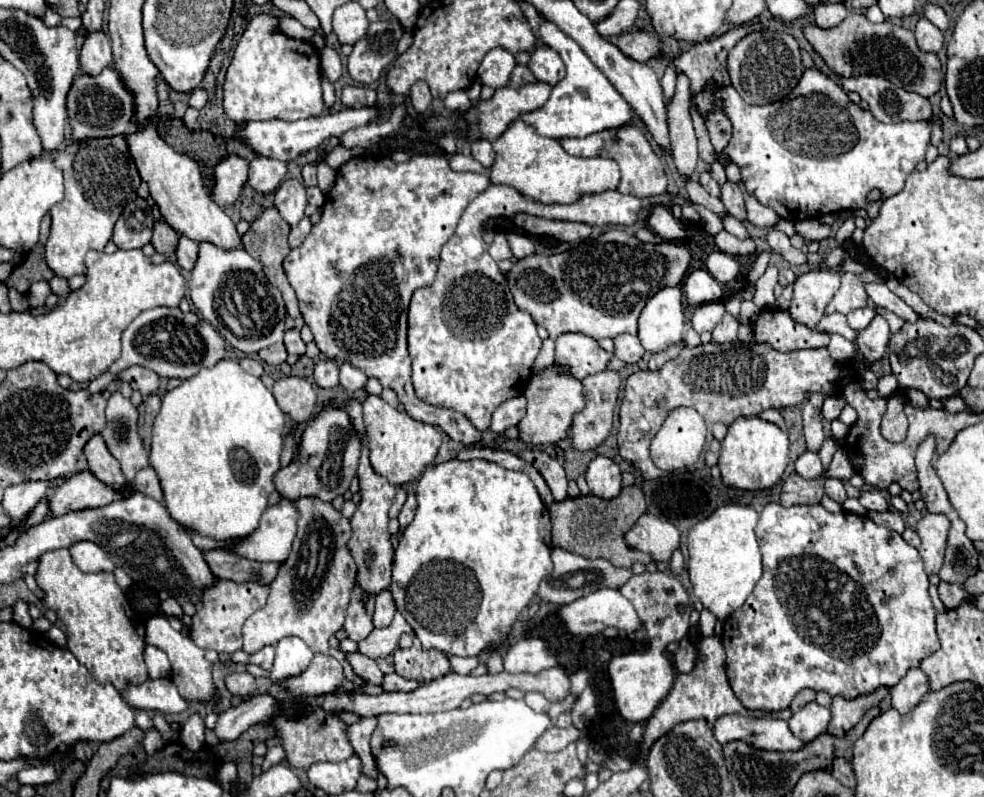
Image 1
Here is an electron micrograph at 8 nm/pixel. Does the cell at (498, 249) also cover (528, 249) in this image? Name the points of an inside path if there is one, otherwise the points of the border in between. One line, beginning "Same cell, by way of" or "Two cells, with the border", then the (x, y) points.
Two cells, with the border (503, 234), (505, 236), (505, 239), (507, 240), (507, 243), (509, 244), (511, 253), (516, 257), (516, 260)

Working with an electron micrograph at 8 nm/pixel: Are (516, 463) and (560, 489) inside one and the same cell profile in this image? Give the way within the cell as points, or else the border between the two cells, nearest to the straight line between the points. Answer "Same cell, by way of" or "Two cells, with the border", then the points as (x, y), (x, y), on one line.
Two cells, with the border (517, 453), (521, 459), (531, 463), (541, 473), (552, 491), (554, 500)

